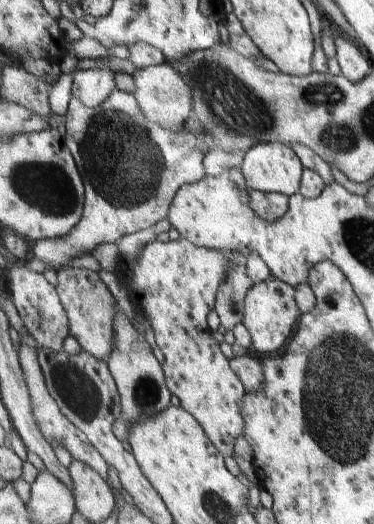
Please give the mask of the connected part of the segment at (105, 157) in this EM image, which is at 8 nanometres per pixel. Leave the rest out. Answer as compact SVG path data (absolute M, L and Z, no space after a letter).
M117 87L100 106L89 107L76 103L66 119L64 139L74 155L78 170L81 170L82 178L85 179L83 217L67 236L54 241L42 239L35 242L34 255L55 268L72 260L74 256L91 254L100 243L118 243L122 236L132 234L136 230L150 228L158 224L162 218L166 218L178 190L184 185L196 183L208 176L204 168L204 158L218 144L215 136L206 131L204 126L201 127L203 132L199 135L168 130L157 122L151 121L143 113L139 100L133 94L128 94Z

